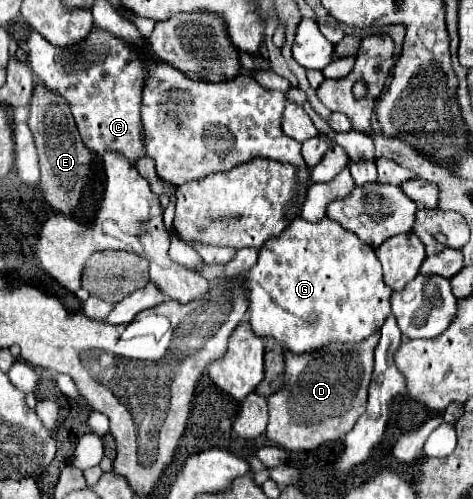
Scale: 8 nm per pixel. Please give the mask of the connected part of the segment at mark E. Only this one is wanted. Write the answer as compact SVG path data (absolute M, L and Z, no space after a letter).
M36 86L30 102L28 126L34 134L40 156L40 190L52 208L56 208L64 216L72 216L74 208L80 204L86 184L94 180L94 160L90 150L80 140L80 134L74 126L74 118L70 114L70 106L66 106L62 98L58 98L58 94L46 94L42 86Z

